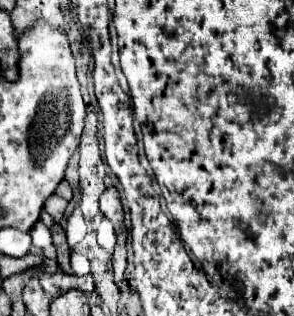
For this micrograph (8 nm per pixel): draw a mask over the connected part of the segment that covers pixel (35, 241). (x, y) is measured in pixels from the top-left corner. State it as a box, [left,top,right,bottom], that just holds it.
[28,221,52,249]

